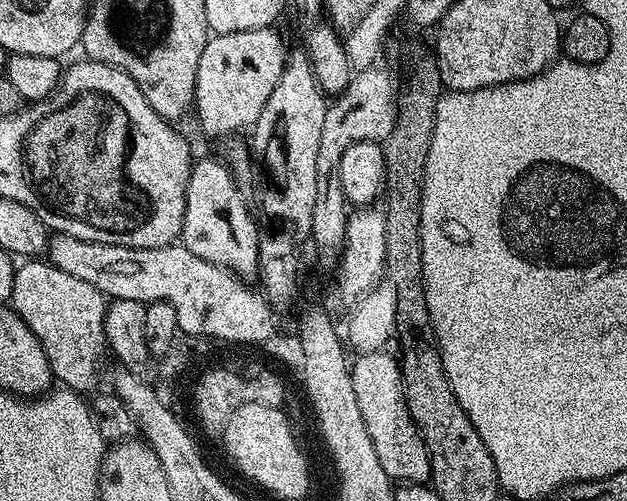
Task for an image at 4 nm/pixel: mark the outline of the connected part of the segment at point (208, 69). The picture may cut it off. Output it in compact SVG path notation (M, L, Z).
M264 26L263 28L255 28L254 30L240 30L239 32L227 32L226 34L213 34L209 42L203 48L203 56L199 56L199 72L197 73L197 87L193 93L195 99L195 114L197 110L197 118L201 121L201 126L209 134L229 134L225 136L233 136L236 130L248 131L250 127L256 123L263 106L267 104L268 97L271 96L272 90L275 88L280 79L281 73L285 70L287 47L285 42L276 34L273 26Z

